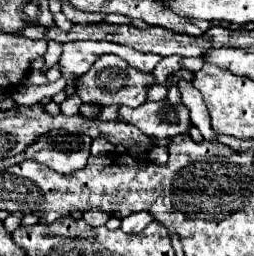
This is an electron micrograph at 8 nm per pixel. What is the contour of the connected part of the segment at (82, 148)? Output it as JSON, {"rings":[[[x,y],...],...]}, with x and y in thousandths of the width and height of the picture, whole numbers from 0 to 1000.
{"rings":[[[240,512],[224,535],[169,527],[169,543],[146,543],[146,559],[106,574],[98,613],[185,645],[240,684],[280,684],[287,668],[335,652],[358,551],[366,543],[343,527],[264,527],[264,512]]]}

